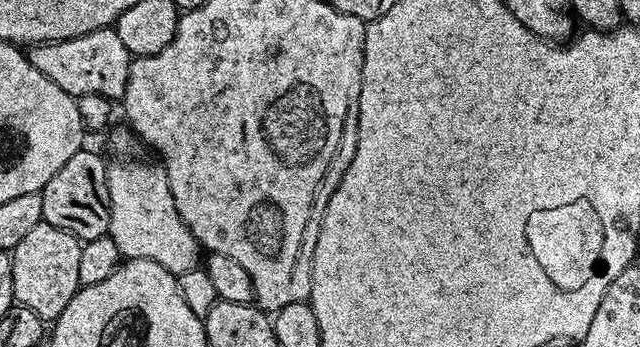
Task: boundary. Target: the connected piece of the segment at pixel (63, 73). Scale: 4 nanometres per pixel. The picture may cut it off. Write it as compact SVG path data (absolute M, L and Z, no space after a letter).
M117 28L97 29L67 41L45 41L43 45L33 46L28 56L40 75L48 75L60 91L68 91L68 95L76 99L84 95L120 99L126 94L132 55L128 47L124 47Z

